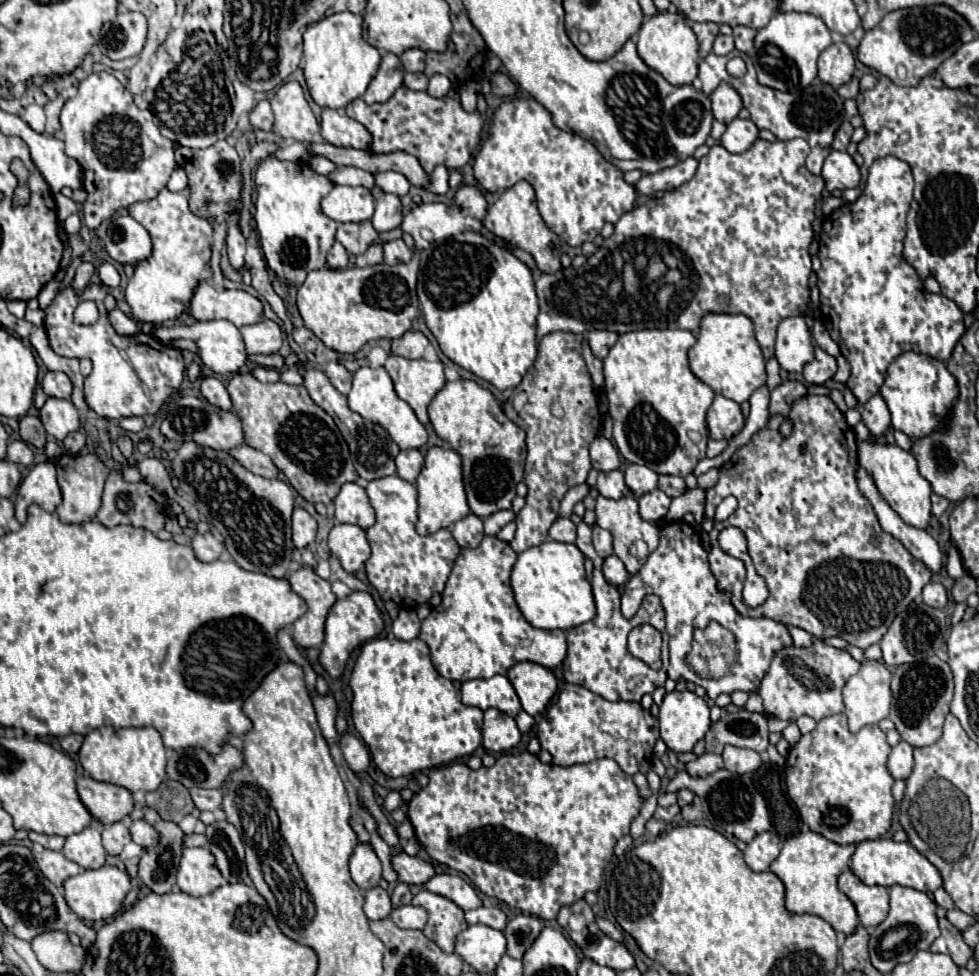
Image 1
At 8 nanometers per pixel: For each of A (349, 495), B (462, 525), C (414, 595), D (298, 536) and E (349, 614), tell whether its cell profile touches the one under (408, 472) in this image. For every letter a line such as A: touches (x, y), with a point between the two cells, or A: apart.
A: apart
B: apart
C: touches (404, 479)
D: apart
E: apart

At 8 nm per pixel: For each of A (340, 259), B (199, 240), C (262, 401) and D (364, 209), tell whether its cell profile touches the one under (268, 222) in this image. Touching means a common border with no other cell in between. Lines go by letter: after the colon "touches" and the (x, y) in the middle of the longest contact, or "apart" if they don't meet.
A: touches (327, 253)
B: apart
C: apart
D: touches (321, 208)

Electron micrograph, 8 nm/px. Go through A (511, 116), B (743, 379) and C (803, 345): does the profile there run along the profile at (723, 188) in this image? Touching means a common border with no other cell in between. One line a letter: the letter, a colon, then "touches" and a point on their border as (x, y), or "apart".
A: touches (627, 211)
B: touches (736, 313)
C: touches (777, 328)

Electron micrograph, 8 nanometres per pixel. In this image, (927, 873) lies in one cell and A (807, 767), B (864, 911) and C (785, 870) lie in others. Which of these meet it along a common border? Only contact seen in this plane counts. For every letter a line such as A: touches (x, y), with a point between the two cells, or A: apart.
A: touches (871, 839)
B: touches (863, 881)
C: touches (851, 856)

